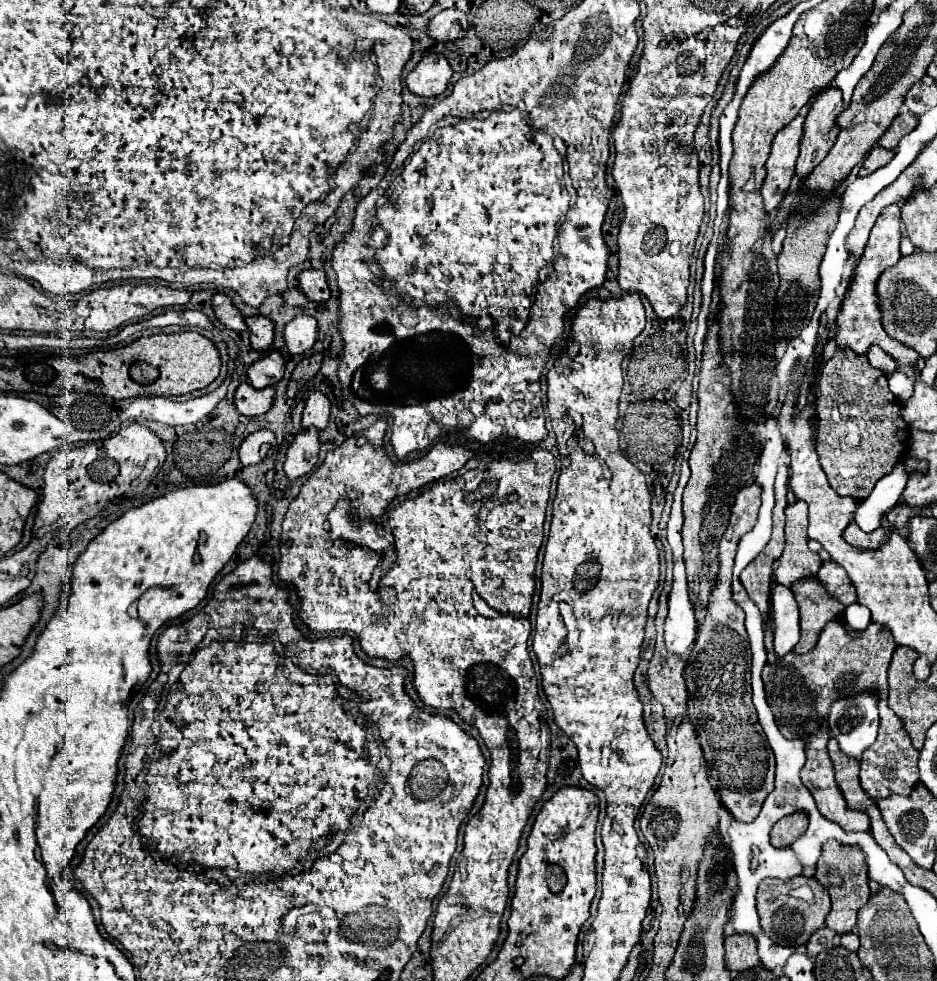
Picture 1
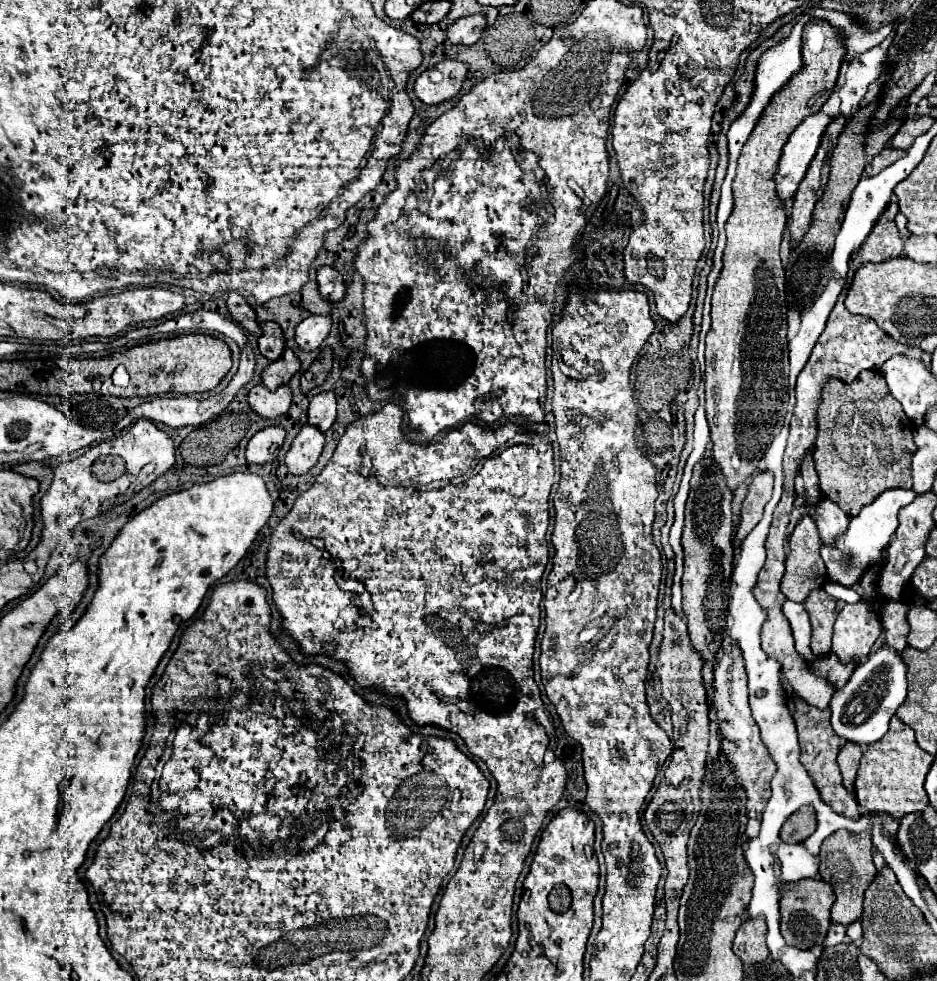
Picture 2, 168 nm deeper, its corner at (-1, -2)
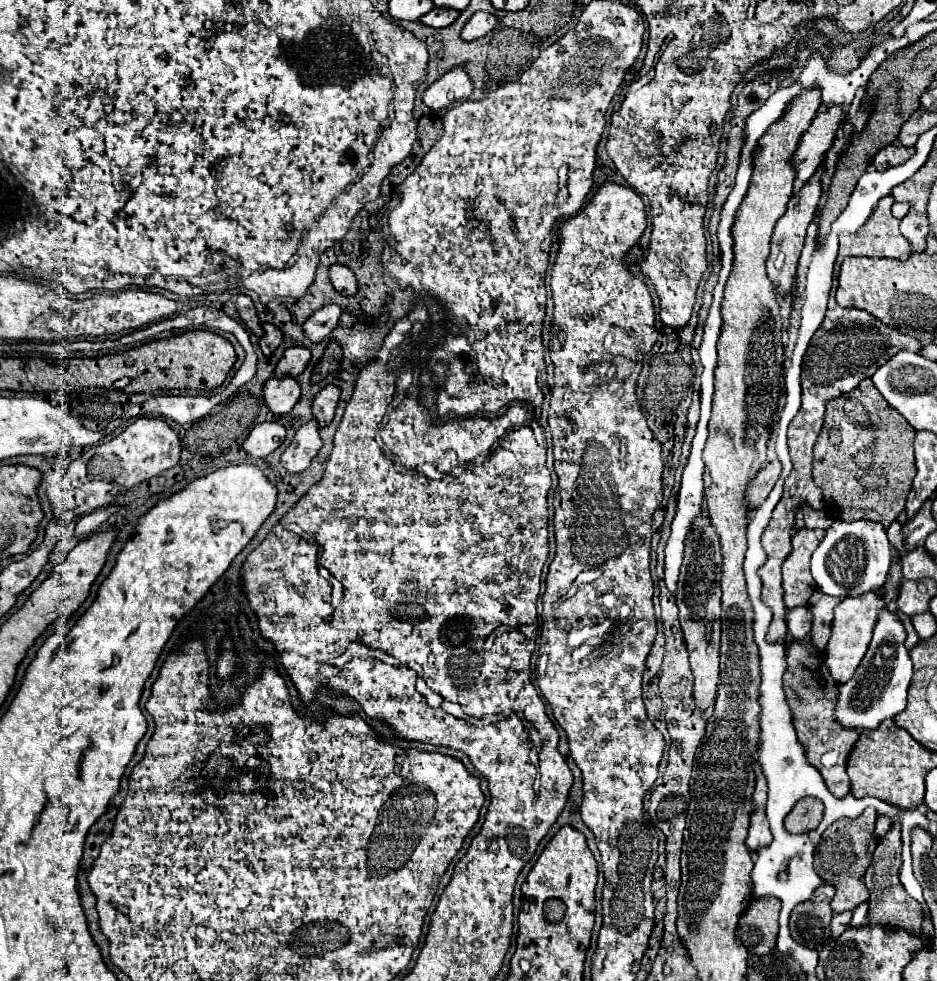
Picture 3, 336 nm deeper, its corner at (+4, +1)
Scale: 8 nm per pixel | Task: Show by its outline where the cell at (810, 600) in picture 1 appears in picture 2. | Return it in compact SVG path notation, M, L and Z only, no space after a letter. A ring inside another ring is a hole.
M822 588L810 592L808 600L804 602L812 620L812 652L816 652L818 656L826 656L830 652L832 626L844 604L846 602L832 598Z

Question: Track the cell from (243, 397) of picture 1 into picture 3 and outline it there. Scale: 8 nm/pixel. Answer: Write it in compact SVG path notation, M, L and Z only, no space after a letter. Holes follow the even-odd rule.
M273 377L263 385L265 405L275 415L289 413L299 401L299 395L301 395L299 383L293 377L283 377L283 379Z

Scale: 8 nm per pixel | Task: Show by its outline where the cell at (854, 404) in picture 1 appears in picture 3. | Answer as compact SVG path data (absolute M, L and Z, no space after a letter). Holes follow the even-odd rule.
M869 377L851 393L831 399L813 459L813 481L823 491L827 515L841 521L871 519L889 527L903 511L915 477L913 439L915 429L883 401Z

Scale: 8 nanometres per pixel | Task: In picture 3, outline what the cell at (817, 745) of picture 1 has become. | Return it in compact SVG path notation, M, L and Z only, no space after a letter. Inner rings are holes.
M805 637L803 641L793 641L787 647L787 671L783 675L783 691L787 697L787 705L791 707L793 725L805 749L807 761L813 767L817 767L817 771L823 775L827 789L835 797L843 799L849 793L849 777L845 771L845 759L849 755L849 747L855 745L859 735L855 729L845 729L835 721L833 707L837 699L837 683L825 665L823 653L809 643L809 637ZM829 751L837 753L833 765L825 763L825 757Z

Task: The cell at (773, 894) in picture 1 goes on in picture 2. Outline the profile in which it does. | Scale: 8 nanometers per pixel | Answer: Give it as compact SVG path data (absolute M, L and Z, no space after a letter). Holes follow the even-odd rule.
M802 880L796 884L788 884L782 892L780 900L780 912L782 912L782 936L786 944L796 948L812 948L824 942L828 928L830 928L830 908L834 904L836 896L832 890L832 884L824 880Z

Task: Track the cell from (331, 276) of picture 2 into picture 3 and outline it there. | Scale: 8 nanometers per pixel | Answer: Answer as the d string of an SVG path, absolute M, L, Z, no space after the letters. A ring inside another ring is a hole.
M333 265L329 269L329 279L331 279L331 285L335 287L337 293L349 297L349 295L355 295L357 291L357 279L353 275L351 269L343 267L343 265Z

